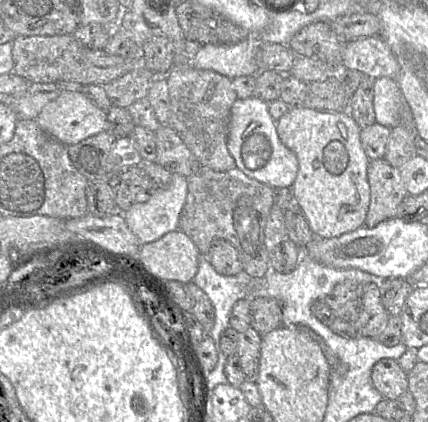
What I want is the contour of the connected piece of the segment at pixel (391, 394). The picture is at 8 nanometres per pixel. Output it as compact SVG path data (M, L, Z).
M383 358L376 362L371 371L373 386L386 399L397 400L408 390L407 373L397 360Z

